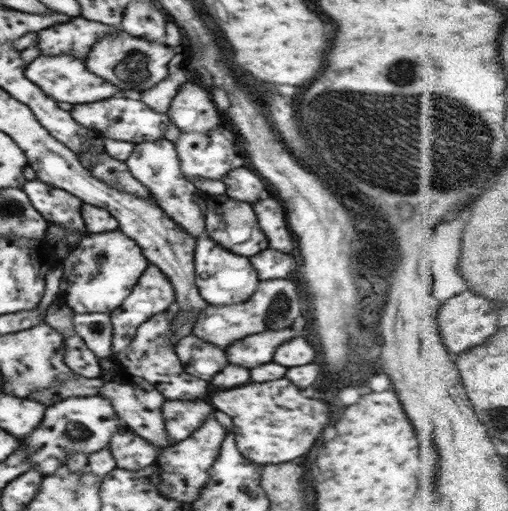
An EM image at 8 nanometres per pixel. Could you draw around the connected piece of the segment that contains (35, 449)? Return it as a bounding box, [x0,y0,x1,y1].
[24,396,122,476]

